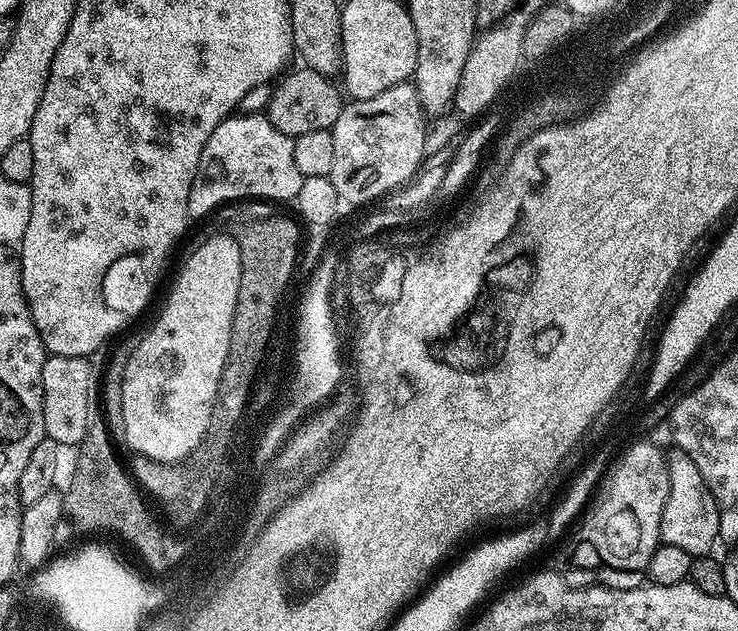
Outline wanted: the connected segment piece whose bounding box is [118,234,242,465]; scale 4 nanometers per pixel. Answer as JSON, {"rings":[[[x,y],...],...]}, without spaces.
{"rings":[[[230,234],[202,241],[185,258],[164,300],[164,309],[157,314],[152,329],[141,335],[138,348],[126,362],[121,376],[118,420],[124,423],[124,440],[136,456],[145,456],[157,464],[179,465],[203,444],[200,435],[206,431],[204,426],[212,404],[212,388],[220,376],[220,364],[228,348],[228,319],[234,314],[241,275],[241,255]]]}

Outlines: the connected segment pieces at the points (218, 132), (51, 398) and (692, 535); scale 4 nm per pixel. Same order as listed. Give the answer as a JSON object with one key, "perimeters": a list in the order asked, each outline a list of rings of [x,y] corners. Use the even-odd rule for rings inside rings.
{"perimeters":[[[[233,114],[226,117],[210,134],[206,146],[200,155],[198,170],[194,174],[194,186],[190,186],[189,217],[204,216],[212,212],[223,200],[244,200],[253,196],[256,200],[295,201],[298,190],[302,190],[305,176],[298,174],[294,166],[294,139],[282,134],[277,127],[268,121],[264,114]]],[[[49,355],[40,374],[42,390],[42,414],[45,437],[59,446],[79,445],[86,434],[86,414],[94,407],[92,400],[92,368],[83,356]]],[[[683,454],[673,455],[668,469],[670,474],[670,494],[664,507],[660,534],[663,543],[679,546],[693,558],[709,555],[712,547],[720,540],[720,511],[714,494],[702,478],[702,470]]]]}

